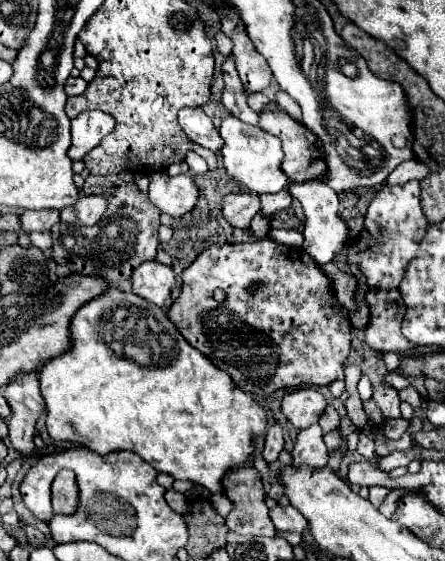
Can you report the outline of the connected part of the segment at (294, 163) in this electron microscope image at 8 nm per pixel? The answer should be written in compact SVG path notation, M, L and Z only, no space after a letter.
M267 111L260 112L260 122L258 126L262 130L268 130L270 134L278 136L282 140L282 150L284 150L284 162L282 162L282 170L288 176L288 186L284 188L284 192L290 190L292 182L310 182L310 180L320 180L324 178L326 170L326 156L322 150L322 142L316 134L312 134L312 130L308 130L306 126L302 126L302 122L296 122L294 118L290 118L283 111Z

